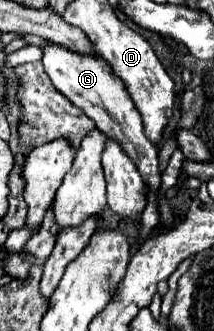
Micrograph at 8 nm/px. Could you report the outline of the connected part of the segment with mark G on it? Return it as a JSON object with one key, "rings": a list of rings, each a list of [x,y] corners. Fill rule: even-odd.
{"rings":[[[49,43],[41,47],[43,51],[43,67],[53,85],[79,109],[83,109],[89,117],[93,117],[97,129],[105,135],[113,135],[125,143],[125,151],[129,151],[129,157],[137,163],[137,169],[141,171],[141,177],[149,185],[149,189],[157,189],[161,185],[161,175],[157,169],[157,149],[151,141],[143,135],[143,123],[141,115],[135,109],[133,99],[129,99],[129,93],[125,91],[125,85],[117,75],[113,75],[111,67],[91,55],[79,55],[75,51],[69,51],[67,47],[61,47],[57,43]]]}

